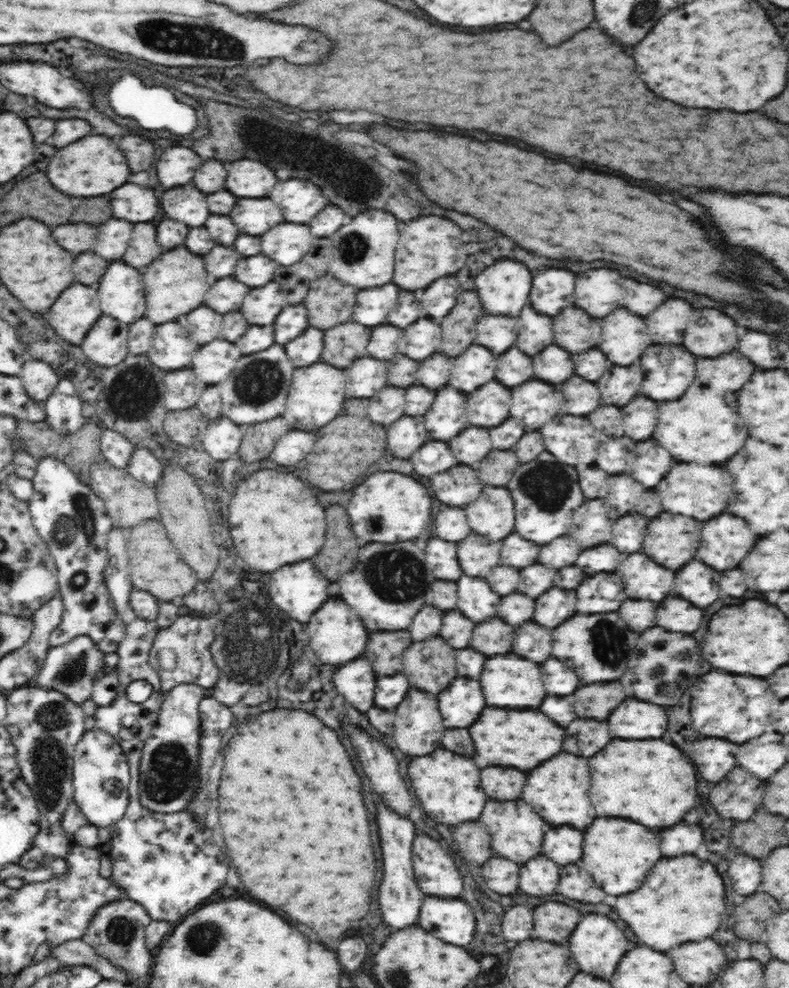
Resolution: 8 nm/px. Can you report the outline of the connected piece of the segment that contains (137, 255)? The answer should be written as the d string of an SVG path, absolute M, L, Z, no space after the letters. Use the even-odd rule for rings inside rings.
M134 224L132 240L124 254L124 262L134 268L142 268L142 266L148 266L160 254L162 254L162 248L156 242L156 226Z

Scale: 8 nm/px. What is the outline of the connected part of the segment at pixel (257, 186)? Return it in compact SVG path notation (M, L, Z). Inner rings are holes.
M240 160L228 166L228 180L226 188L240 198L264 198L268 190L276 184L274 172L264 166L262 162L254 160Z

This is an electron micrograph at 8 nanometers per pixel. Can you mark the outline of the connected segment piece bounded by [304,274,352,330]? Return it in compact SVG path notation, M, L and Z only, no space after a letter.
M328 274L328 276L322 276L320 280L312 282L312 284L314 284L312 286L314 290L304 300L304 306L308 308L310 326L320 328L320 330L328 330L328 328L332 328L336 324L348 322L350 314L352 314L352 308L338 302L338 300L328 298L328 288L332 284L336 284L336 278Z

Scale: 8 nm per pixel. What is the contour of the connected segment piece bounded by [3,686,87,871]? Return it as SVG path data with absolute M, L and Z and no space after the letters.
M24 686L6 695L7 715L3 726L11 734L16 747L18 769L30 787L40 809L40 830L30 850L18 865L26 870L38 868L46 856L64 859L76 844L76 838L62 828L62 817L69 804L75 802L73 787L73 754L76 743L87 731L83 708L69 701L64 694L42 687Z

